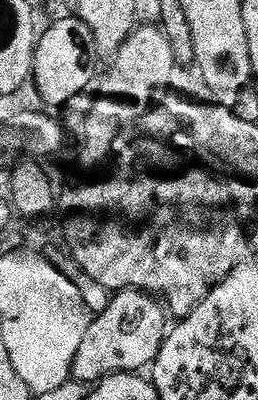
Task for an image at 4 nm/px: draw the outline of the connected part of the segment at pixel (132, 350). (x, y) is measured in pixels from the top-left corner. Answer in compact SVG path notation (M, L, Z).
M144 290L116 291L107 310L90 321L87 336L83 336L79 352L75 352L72 381L96 384L107 374L141 372L144 366L152 367L171 329L168 317L166 303L160 297Z

